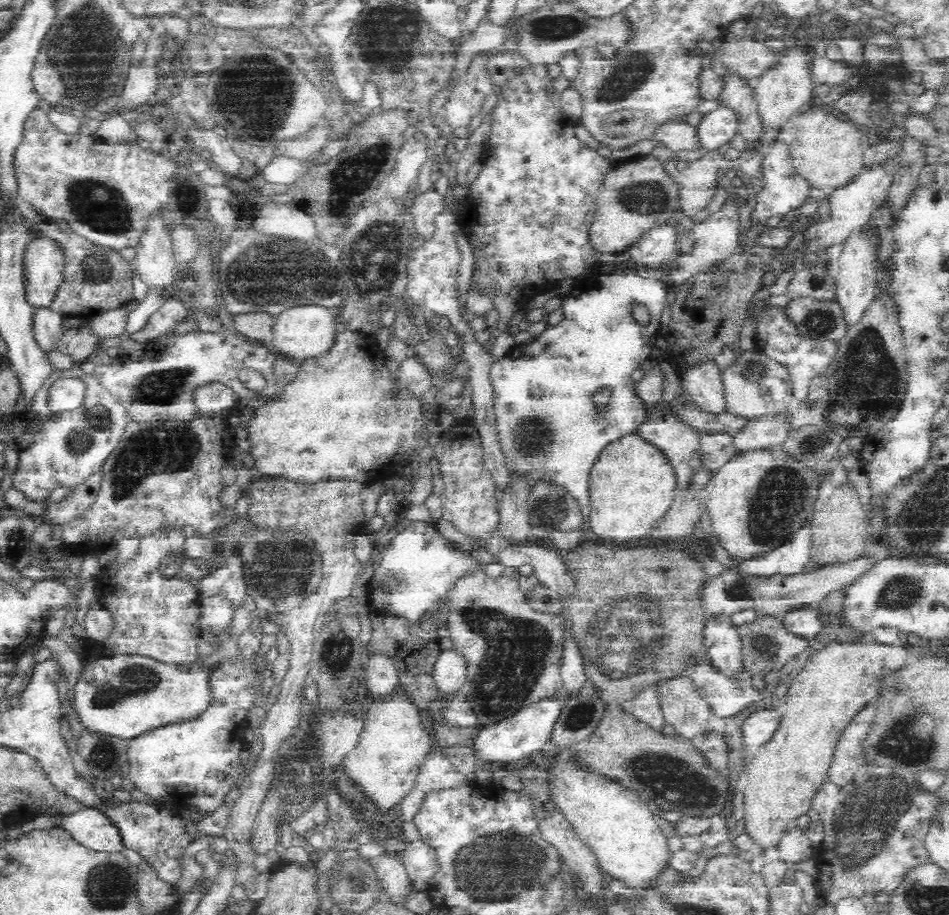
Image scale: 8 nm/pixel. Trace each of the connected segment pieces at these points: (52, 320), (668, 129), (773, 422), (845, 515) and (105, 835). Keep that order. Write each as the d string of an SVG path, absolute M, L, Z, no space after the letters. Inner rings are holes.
M50 308L36 309L33 316L33 334L42 352L50 354L57 349L58 342L65 334L64 314Z
M672 119L658 126L654 134L659 142L664 143L670 150L700 150L697 145L694 127L680 119Z
M786 414L750 422L742 432L732 437L734 448L742 455L766 452L781 446L789 433L784 419Z
M847 479L823 502L814 514L814 528L812 528L812 560L818 564L830 564L832 560L856 560L862 556L864 547L871 539L869 535L869 518L866 507L854 483Z
M80 809L63 815L58 827L65 830L74 842L95 851L114 852L123 848L117 830L104 815L93 809Z

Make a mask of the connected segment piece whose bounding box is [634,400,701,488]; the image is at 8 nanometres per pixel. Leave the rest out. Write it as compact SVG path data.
M662 400L656 402L648 410L642 424L635 428L635 435L645 440L648 444L655 446L672 465L677 480L677 487L684 488L687 486L691 472L700 467L701 446L699 445L700 434L689 426L684 426L678 421L671 411L668 411L668 404Z

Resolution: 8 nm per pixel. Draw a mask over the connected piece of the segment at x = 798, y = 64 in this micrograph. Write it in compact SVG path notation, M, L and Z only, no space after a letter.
M792 46L781 51L782 62L778 68L768 70L758 84L753 87L753 95L757 106L759 123L767 130L782 130L788 120L802 112L813 103L812 79L809 73L810 52L802 51L800 46Z

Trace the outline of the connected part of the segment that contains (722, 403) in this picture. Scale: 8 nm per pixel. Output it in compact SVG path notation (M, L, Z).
M713 362L690 366L690 370L681 375L678 386L702 412L714 415L727 412L722 375Z

